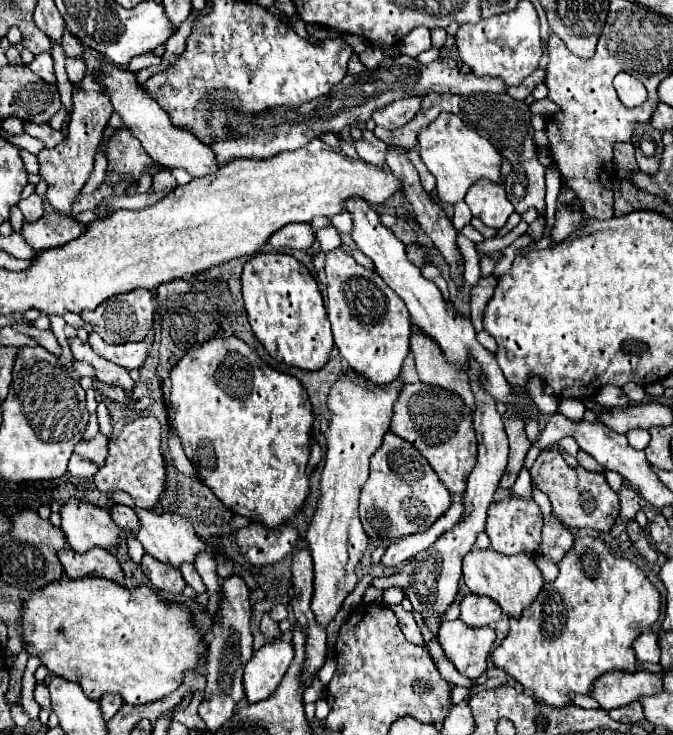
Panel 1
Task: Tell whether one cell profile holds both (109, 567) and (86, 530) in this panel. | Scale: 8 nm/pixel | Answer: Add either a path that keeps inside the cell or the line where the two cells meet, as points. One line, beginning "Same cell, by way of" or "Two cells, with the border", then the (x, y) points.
Two cells, with the border (69, 548), (82, 554), (87, 553), (94, 547), (101, 547), (115, 554)

